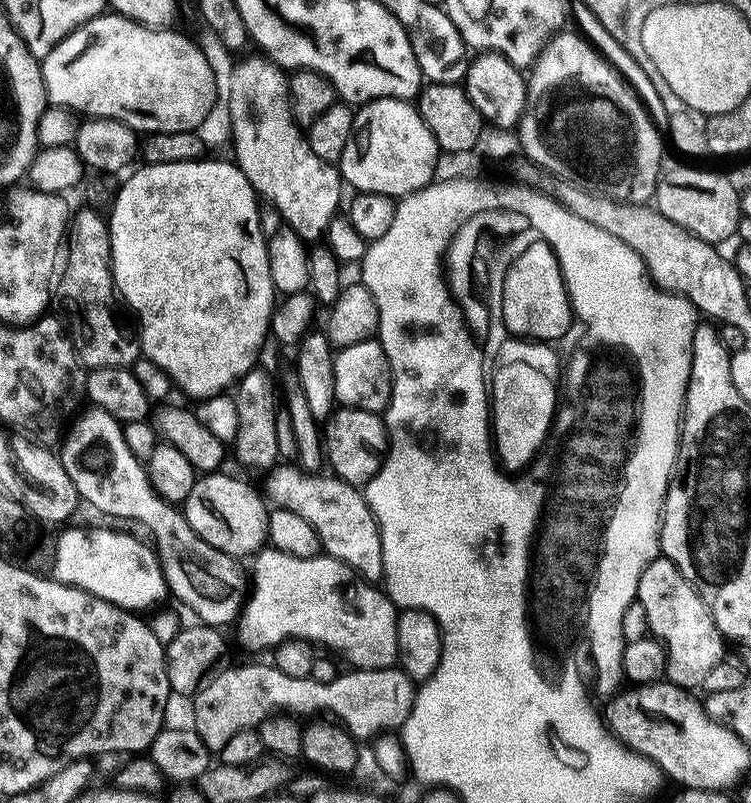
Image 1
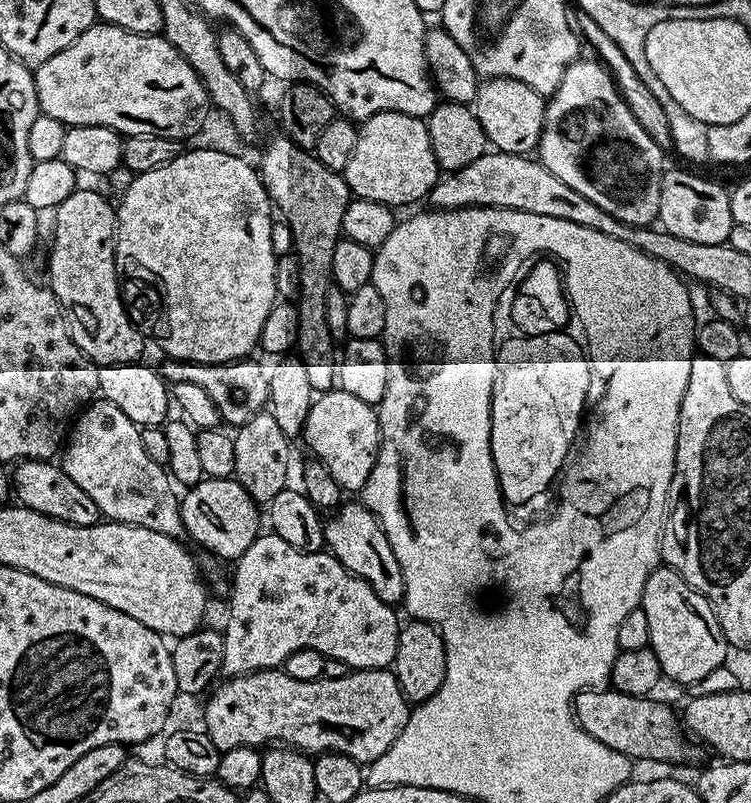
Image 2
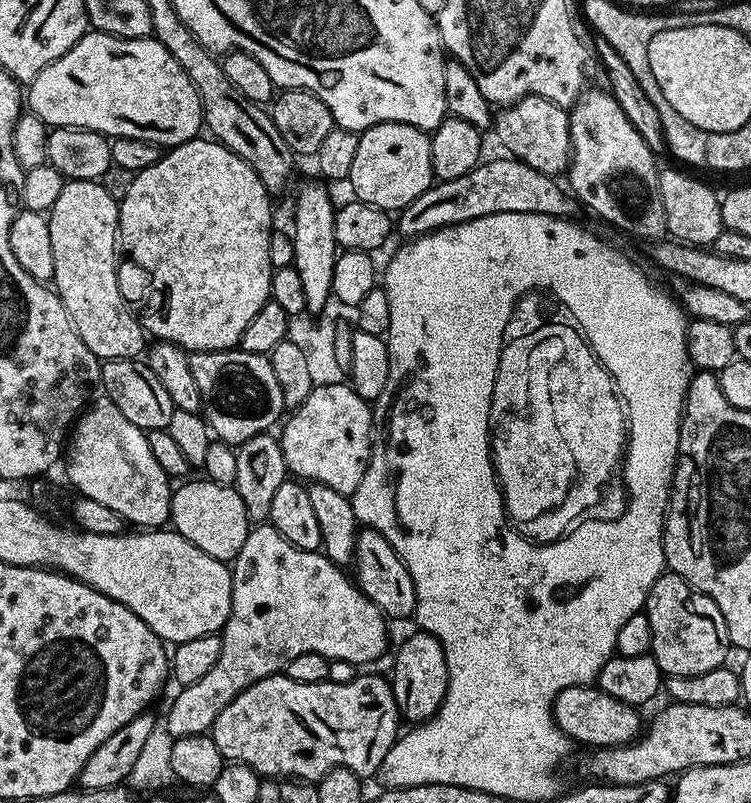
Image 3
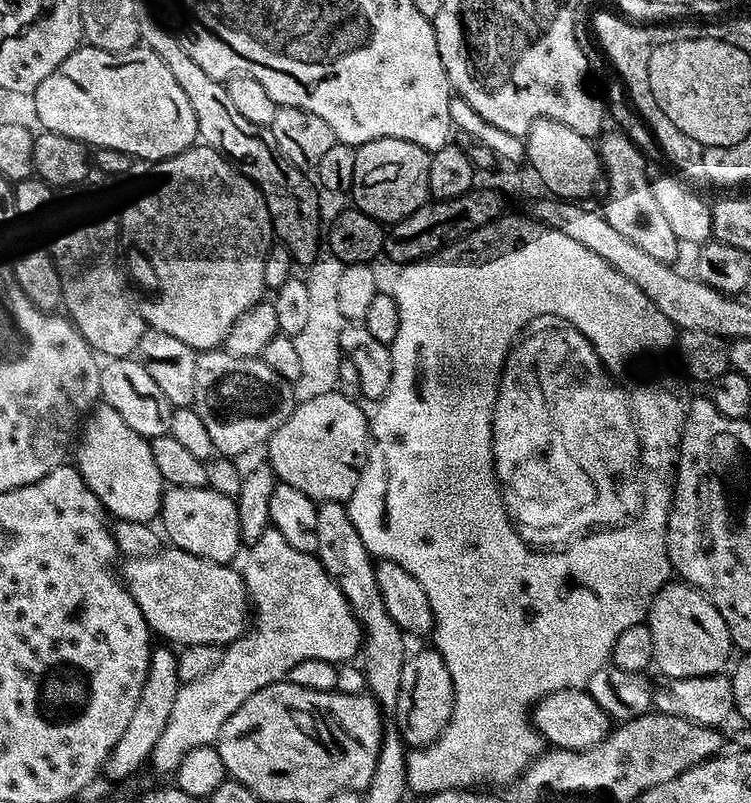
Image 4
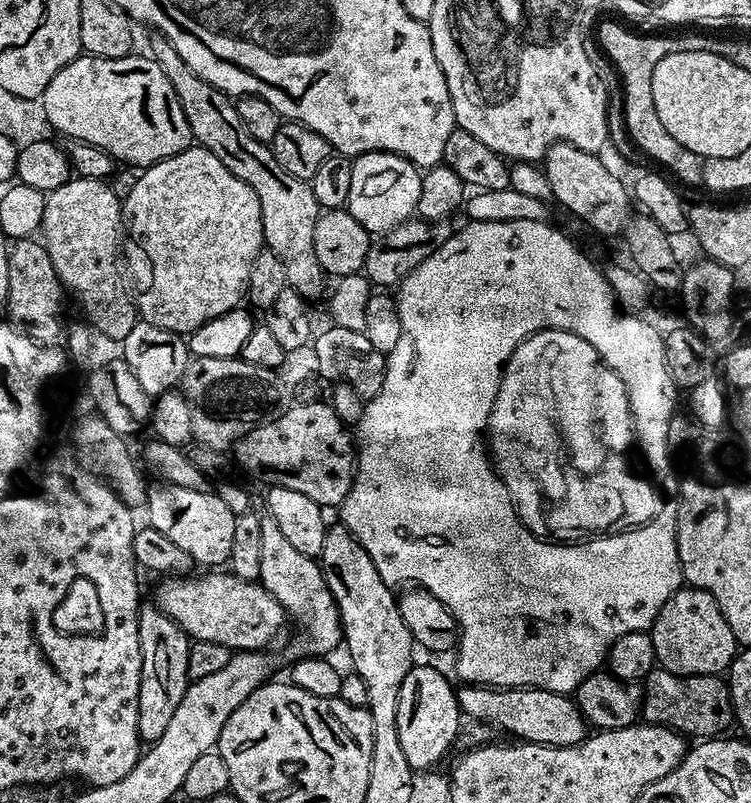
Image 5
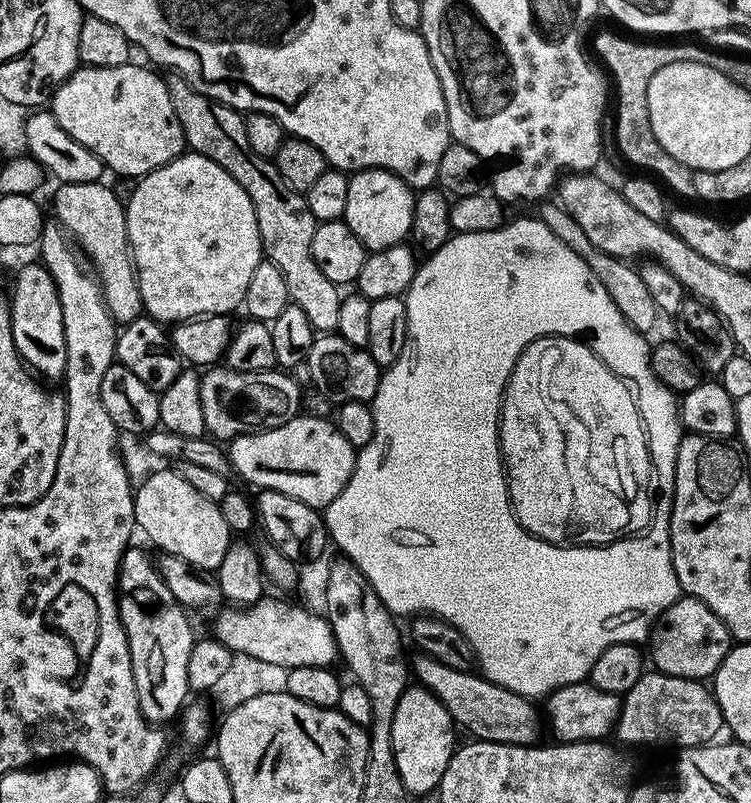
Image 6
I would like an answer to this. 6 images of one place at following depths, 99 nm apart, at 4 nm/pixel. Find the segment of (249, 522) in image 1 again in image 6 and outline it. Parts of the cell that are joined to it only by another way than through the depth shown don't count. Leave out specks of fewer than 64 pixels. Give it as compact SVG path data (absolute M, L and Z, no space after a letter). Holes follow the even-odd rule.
M176 470L150 473L141 484L139 481L134 495L136 528L144 531L160 547L161 553L177 555L197 570L219 567L230 547L230 533L217 501L198 494Z

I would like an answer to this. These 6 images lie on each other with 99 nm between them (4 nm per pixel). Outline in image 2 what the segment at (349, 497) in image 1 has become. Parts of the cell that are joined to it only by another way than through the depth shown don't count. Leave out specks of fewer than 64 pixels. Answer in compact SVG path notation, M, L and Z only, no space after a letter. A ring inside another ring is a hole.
M362 502L356 504L341 503L334 514L327 517L324 525L324 542L327 551L347 572L362 578L382 598L382 602L393 606L404 599L404 579L398 558L394 558L394 550L384 533L384 527L376 515Z

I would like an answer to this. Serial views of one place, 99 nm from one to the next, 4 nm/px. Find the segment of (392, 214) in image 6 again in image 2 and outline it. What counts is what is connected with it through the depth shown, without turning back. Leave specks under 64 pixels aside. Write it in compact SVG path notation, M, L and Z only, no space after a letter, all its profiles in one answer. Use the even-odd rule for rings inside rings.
M379 112L359 125L358 146L344 167L349 193L361 200L389 206L423 201L442 175L430 146L427 123L421 117L402 112Z

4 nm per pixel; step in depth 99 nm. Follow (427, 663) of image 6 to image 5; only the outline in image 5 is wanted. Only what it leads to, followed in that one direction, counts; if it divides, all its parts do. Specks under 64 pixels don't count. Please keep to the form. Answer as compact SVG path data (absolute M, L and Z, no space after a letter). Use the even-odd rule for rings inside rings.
M464 684L456 693L456 701L460 703L461 713L467 719L469 716L480 724L493 724L520 742L569 748L586 739L586 721L580 714L580 707L571 695L562 692L551 692L545 688L490 688L482 684Z

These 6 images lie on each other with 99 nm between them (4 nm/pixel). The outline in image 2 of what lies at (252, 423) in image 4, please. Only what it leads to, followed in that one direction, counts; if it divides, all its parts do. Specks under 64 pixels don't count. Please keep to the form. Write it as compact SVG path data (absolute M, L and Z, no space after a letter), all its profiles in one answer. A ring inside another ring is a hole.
M245 358L243 360L232 360L229 364L190 364L187 360L165 359L164 365L159 365L158 371L169 385L178 382L194 382L194 386L202 386L206 394L210 394L210 400L218 410L221 421L225 425L239 426L250 422L259 412L269 407L268 402L268 372L260 364L255 364L255 359Z

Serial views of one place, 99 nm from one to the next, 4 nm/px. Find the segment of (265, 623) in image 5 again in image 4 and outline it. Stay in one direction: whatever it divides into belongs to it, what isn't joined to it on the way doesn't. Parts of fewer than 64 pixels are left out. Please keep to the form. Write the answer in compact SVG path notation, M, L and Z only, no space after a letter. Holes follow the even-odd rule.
M164 546L148 557L125 559L123 563L122 583L157 637L165 636L176 646L227 646L245 632L250 601L241 573L237 569L235 572L235 567L215 564L175 546Z

